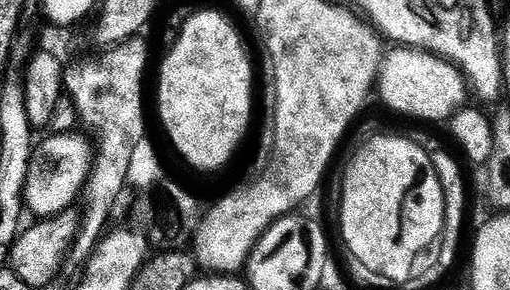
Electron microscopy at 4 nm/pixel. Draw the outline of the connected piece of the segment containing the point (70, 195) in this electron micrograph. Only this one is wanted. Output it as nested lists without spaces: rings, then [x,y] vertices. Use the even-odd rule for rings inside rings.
[[[53,135],[50,137],[46,143],[38,142],[36,144],[33,159],[29,162],[29,172],[27,173],[27,181],[25,182],[25,202],[27,204],[28,210],[33,210],[37,217],[52,217],[54,215],[59,215],[65,212],[68,212],[70,209],[69,206],[77,199],[77,194],[82,194],[83,188],[88,184],[90,174],[93,169],[93,164],[95,162],[95,147],[89,144],[89,139],[85,135]]]

